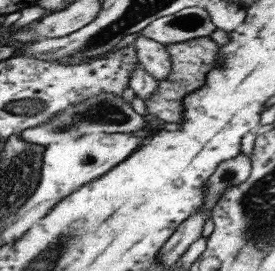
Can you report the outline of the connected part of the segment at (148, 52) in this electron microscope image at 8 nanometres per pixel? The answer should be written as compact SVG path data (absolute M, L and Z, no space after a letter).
M138 34L133 46L140 64L157 81L168 78L171 71L171 58L166 45Z

